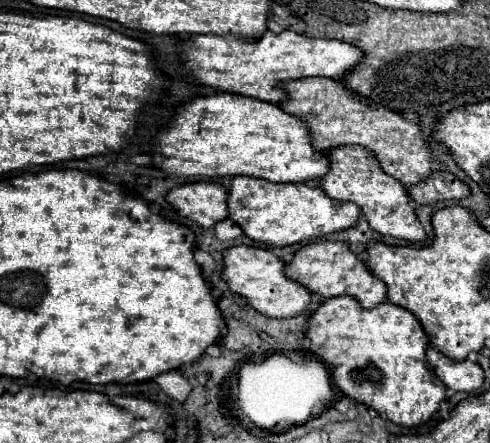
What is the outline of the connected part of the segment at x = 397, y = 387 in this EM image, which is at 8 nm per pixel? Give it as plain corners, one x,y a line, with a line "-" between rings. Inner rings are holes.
354,296
328,298
308,320
306,336
312,340
310,352
332,368
336,386
346,396
374,408
394,424
422,426
446,400
446,384
428,368
426,332
420,320
402,306
384,302
366,310
-
354,370
366,370
366,378
354,380

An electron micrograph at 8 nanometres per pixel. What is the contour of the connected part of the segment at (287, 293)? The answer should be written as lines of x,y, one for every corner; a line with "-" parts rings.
240,244
224,250
222,278
228,282
232,292
244,296
250,306
270,318
294,318
304,312
312,300
312,292
308,288
302,288
300,282
286,276
286,262
264,248

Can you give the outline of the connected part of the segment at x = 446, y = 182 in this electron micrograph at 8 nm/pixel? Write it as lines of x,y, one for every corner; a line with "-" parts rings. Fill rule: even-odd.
436,170
426,184
414,184
408,188
408,192
416,204
436,204
470,196
470,188
448,170

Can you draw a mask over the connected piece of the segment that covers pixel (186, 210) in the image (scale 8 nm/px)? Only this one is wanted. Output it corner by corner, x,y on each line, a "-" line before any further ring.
188,182
178,188
172,188
166,196
166,200
180,212
180,216
186,216
194,222
198,222
202,228
214,228
216,222
228,218
228,190
218,182

